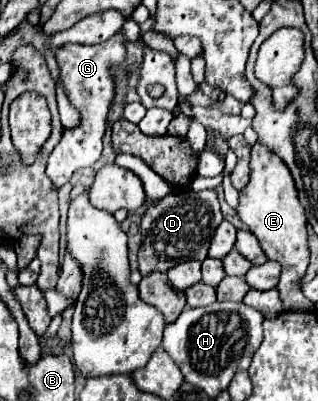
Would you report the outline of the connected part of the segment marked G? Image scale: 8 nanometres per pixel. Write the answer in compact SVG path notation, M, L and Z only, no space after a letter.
M114 34L106 44L96 46L82 46L82 44L66 44L58 54L58 66L62 74L62 86L68 92L68 98L74 108L82 114L82 124L74 130L66 130L60 144L54 148L48 160L46 174L52 180L54 188L60 190L72 174L82 166L92 166L102 154L102 136L106 130L106 114L110 108L110 100L114 96L114 80L110 76L112 64L122 64L126 56L122 34Z

